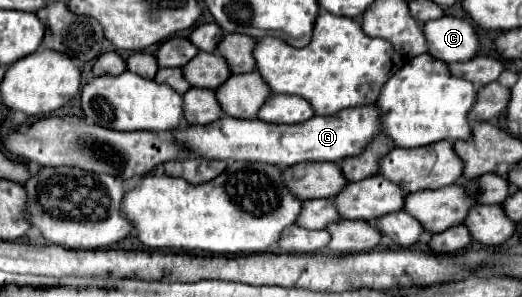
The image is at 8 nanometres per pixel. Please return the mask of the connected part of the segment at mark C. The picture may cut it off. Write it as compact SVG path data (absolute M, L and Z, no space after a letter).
M443 16L423 24L427 52L443 62L465 62L479 50L479 38L471 20Z

